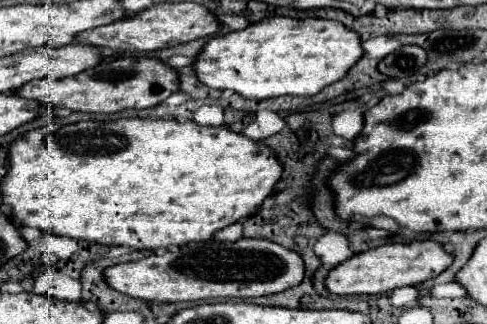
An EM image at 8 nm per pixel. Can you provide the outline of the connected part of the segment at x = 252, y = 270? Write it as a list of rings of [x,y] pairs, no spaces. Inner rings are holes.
[[[241,238],[237,242],[195,242],[179,248],[169,248],[165,254],[151,254],[137,262],[117,264],[105,270],[107,284],[123,294],[133,298],[141,298],[147,302],[195,302],[195,300],[211,300],[211,298],[255,298],[269,296],[293,286],[299,286],[305,278],[305,264],[299,254],[261,238]]]

